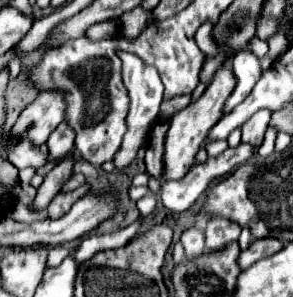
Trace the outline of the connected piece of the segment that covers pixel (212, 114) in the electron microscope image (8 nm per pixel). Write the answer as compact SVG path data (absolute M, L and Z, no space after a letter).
M224 64L216 70L212 82L208 84L208 88L204 90L204 94L194 100L188 108L176 112L172 116L170 128L166 132L166 152L164 152L164 176L162 180L178 180L186 174L186 170L194 164L196 152L200 150L202 140L208 136L208 130L224 116L224 104L228 100L228 96L234 92L236 86L236 76L232 72L232 64Z

